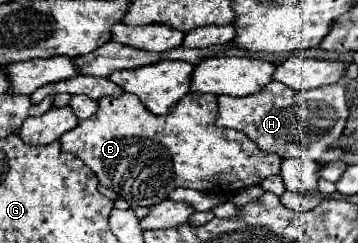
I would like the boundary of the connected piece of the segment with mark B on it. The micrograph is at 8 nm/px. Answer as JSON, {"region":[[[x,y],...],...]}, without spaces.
{"region":[[[130,93],[98,99],[98,111],[60,137],[64,153],[82,159],[98,177],[100,185],[116,191],[132,207],[150,207],[178,187],[232,197],[238,191],[260,185],[264,177],[280,173],[282,159],[262,153],[254,141],[236,129],[216,127],[218,97],[184,95],[170,113],[152,115]]]}

